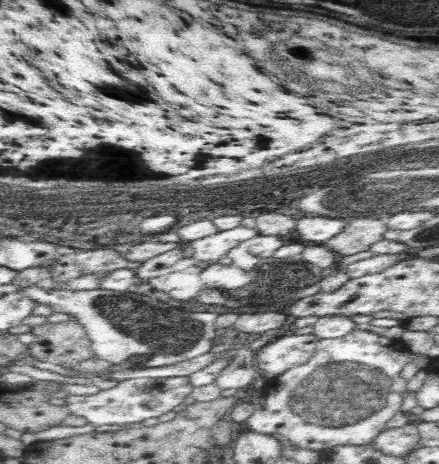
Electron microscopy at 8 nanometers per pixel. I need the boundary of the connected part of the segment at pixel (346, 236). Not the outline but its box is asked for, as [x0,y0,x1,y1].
[327,218,387,256]

